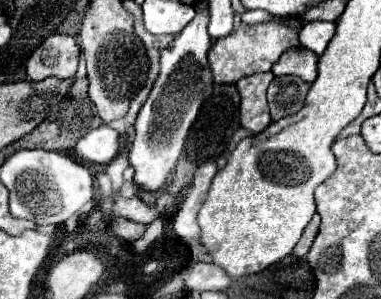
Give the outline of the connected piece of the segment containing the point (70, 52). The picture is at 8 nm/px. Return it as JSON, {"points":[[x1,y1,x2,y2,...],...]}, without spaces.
{"points":[[54,34,48,36,28,58,26,72,32,82,46,80,50,76,70,80,78,68,78,44,72,36]]}

